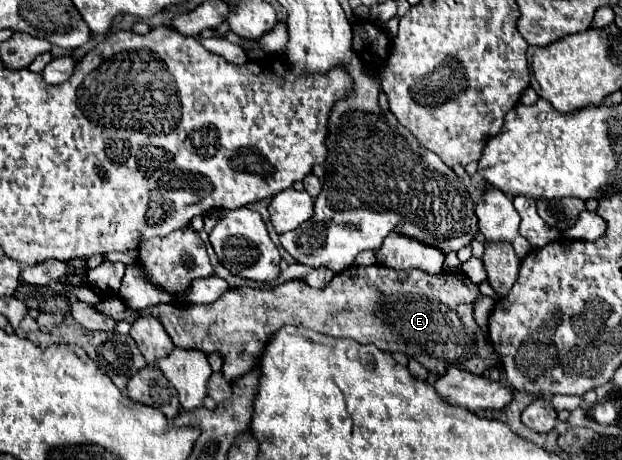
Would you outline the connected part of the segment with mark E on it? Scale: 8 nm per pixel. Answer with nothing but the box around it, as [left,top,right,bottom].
[96,266,500,378]

